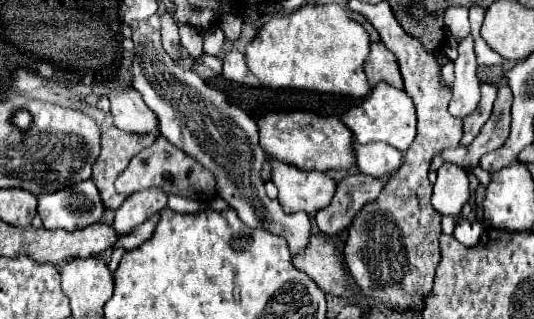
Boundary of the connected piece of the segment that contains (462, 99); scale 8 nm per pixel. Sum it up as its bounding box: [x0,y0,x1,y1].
[449,35,481,119]

